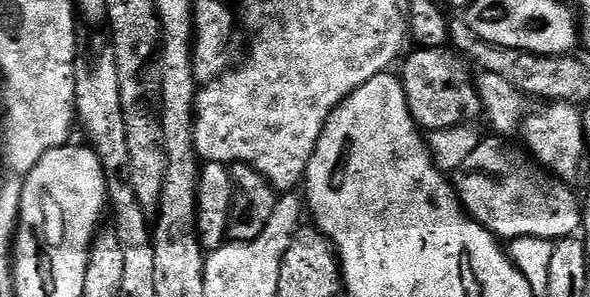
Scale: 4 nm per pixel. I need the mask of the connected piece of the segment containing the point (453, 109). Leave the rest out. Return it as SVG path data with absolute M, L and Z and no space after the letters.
M442 46L425 48L428 49L418 50L410 56L408 54L400 71L402 87L415 123L431 132L461 127L481 117L482 99L479 98L473 75L470 76L464 64L466 62L453 49L444 50Z

